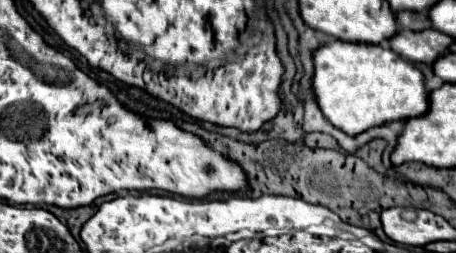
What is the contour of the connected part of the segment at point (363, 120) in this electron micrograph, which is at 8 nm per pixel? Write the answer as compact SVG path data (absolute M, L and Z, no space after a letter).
M332 41L314 51L314 91L322 113L350 137L390 121L420 117L430 107L422 71L396 55L388 45Z

